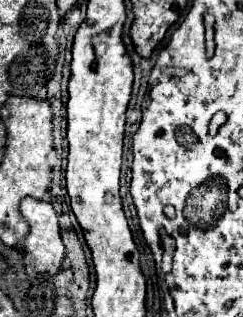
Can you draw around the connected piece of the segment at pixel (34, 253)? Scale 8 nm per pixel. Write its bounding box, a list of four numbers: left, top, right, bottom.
[21,197,65,279]

